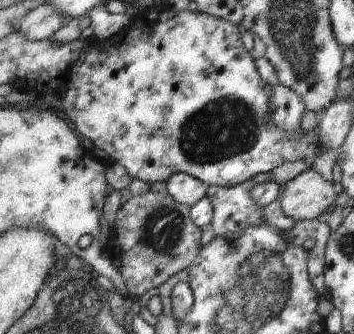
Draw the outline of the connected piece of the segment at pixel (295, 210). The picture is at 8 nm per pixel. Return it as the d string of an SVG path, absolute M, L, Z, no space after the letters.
M308 169L290 179L279 197L281 213L293 220L315 220L330 212L338 186L325 181L315 170Z

